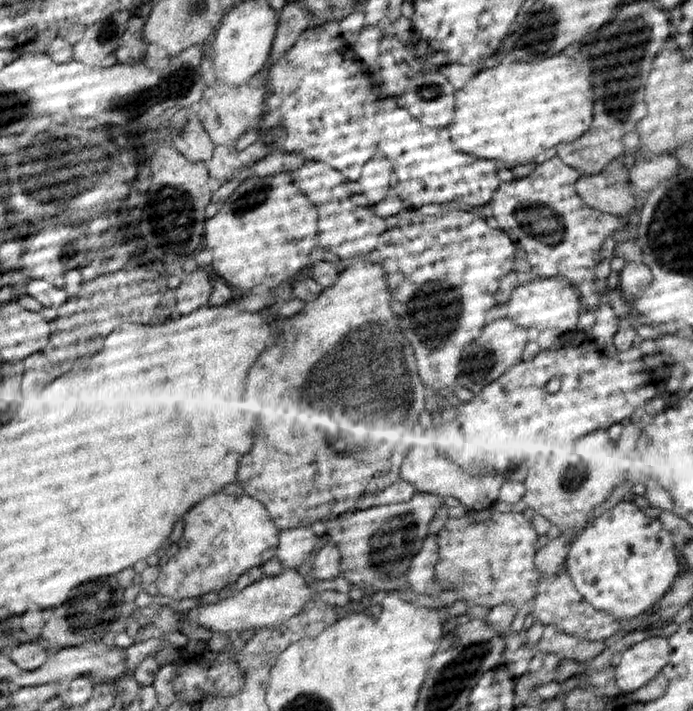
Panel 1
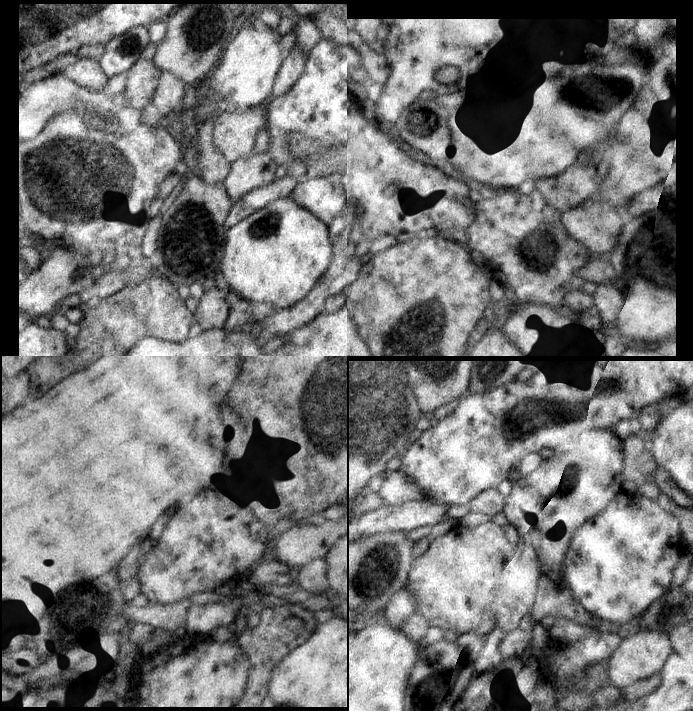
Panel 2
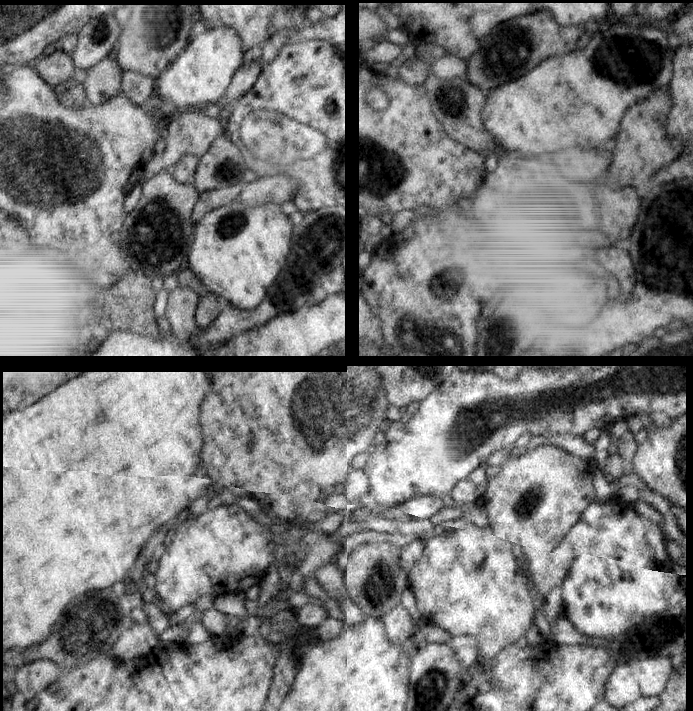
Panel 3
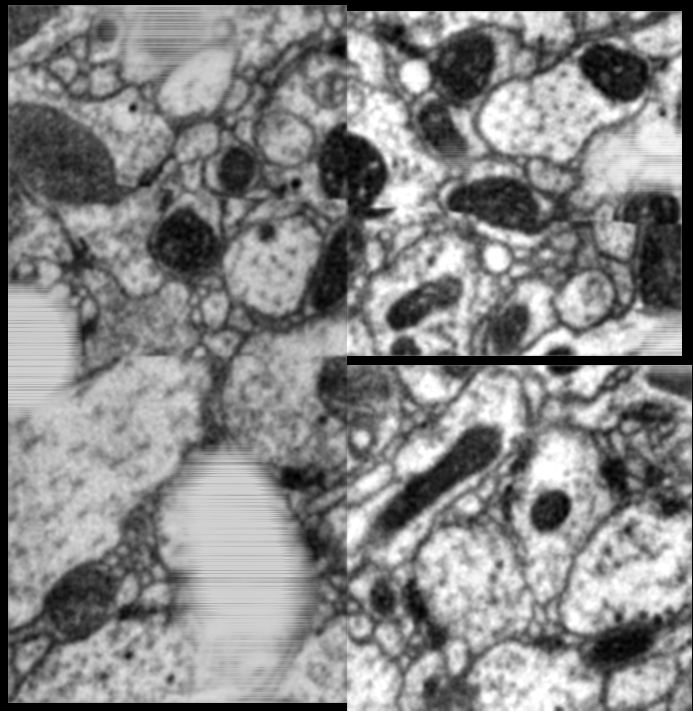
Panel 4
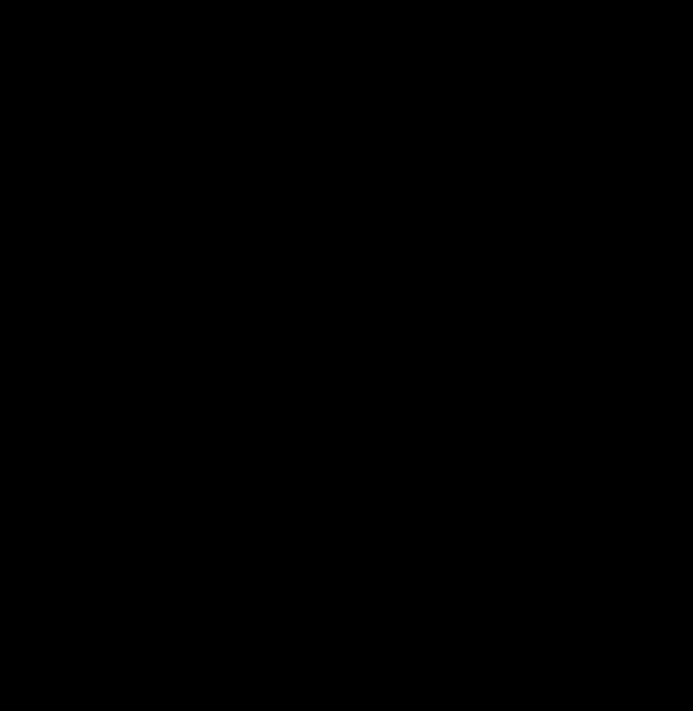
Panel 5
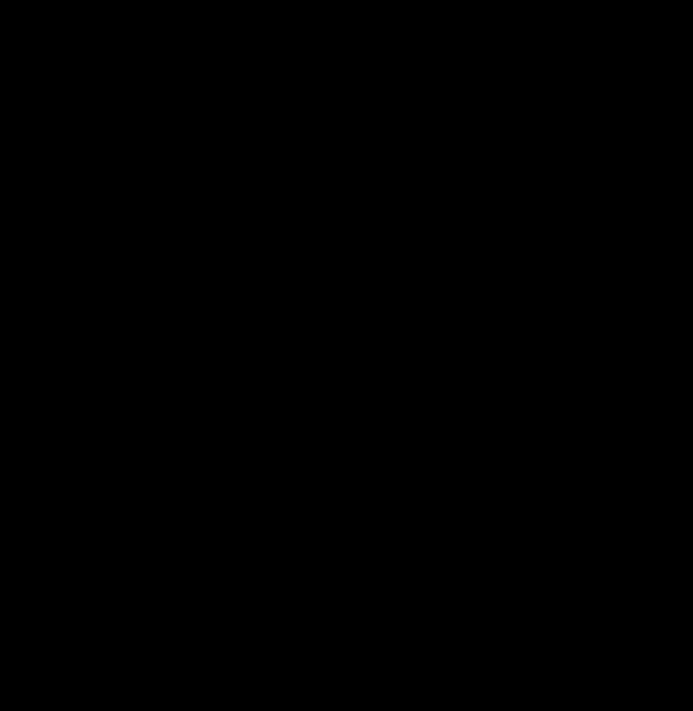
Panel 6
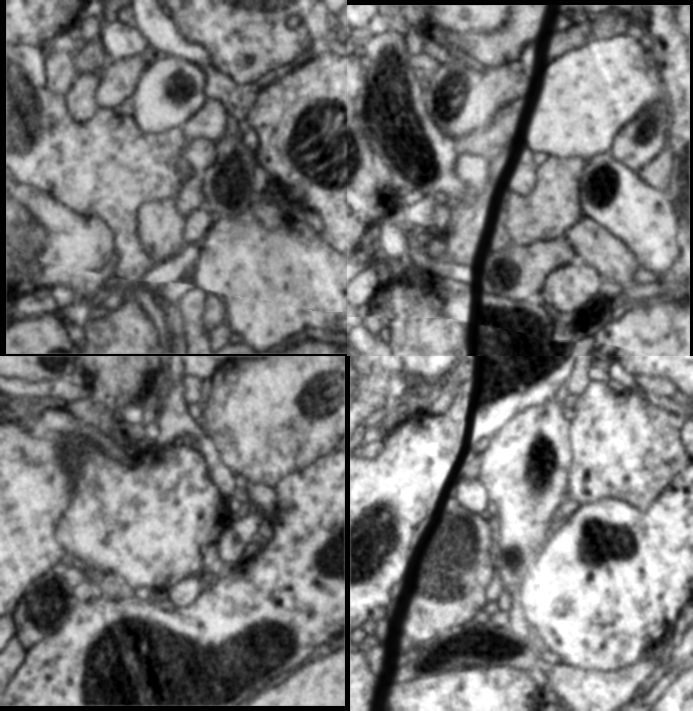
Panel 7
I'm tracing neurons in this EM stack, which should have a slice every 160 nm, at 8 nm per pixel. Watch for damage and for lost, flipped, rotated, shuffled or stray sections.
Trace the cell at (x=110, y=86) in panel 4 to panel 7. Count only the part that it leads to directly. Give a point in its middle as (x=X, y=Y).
(x=81, y=100)

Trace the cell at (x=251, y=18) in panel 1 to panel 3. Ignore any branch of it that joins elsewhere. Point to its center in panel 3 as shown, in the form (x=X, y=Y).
(x=202, y=77)

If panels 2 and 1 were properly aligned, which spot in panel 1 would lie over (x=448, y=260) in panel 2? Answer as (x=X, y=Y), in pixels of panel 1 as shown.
(x=464, y=231)

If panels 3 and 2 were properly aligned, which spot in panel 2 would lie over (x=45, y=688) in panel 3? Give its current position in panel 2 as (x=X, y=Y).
(x=27, y=677)

